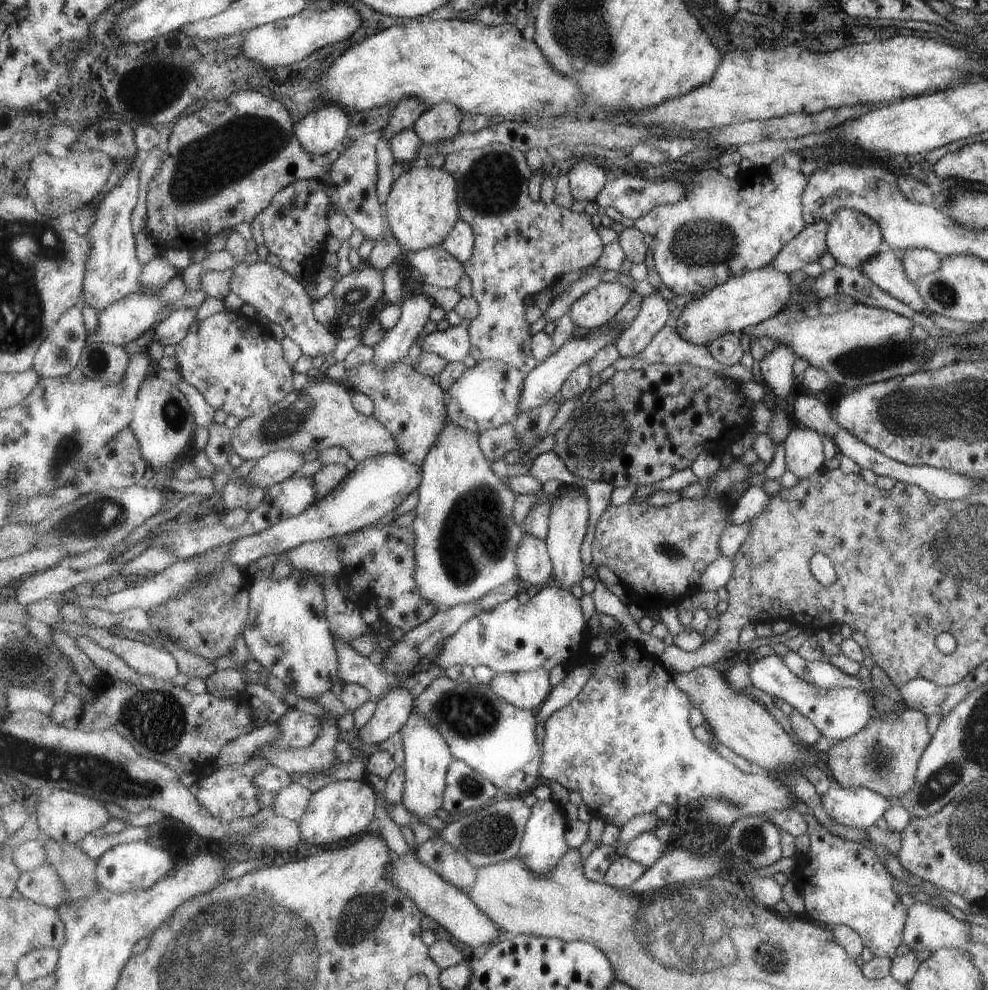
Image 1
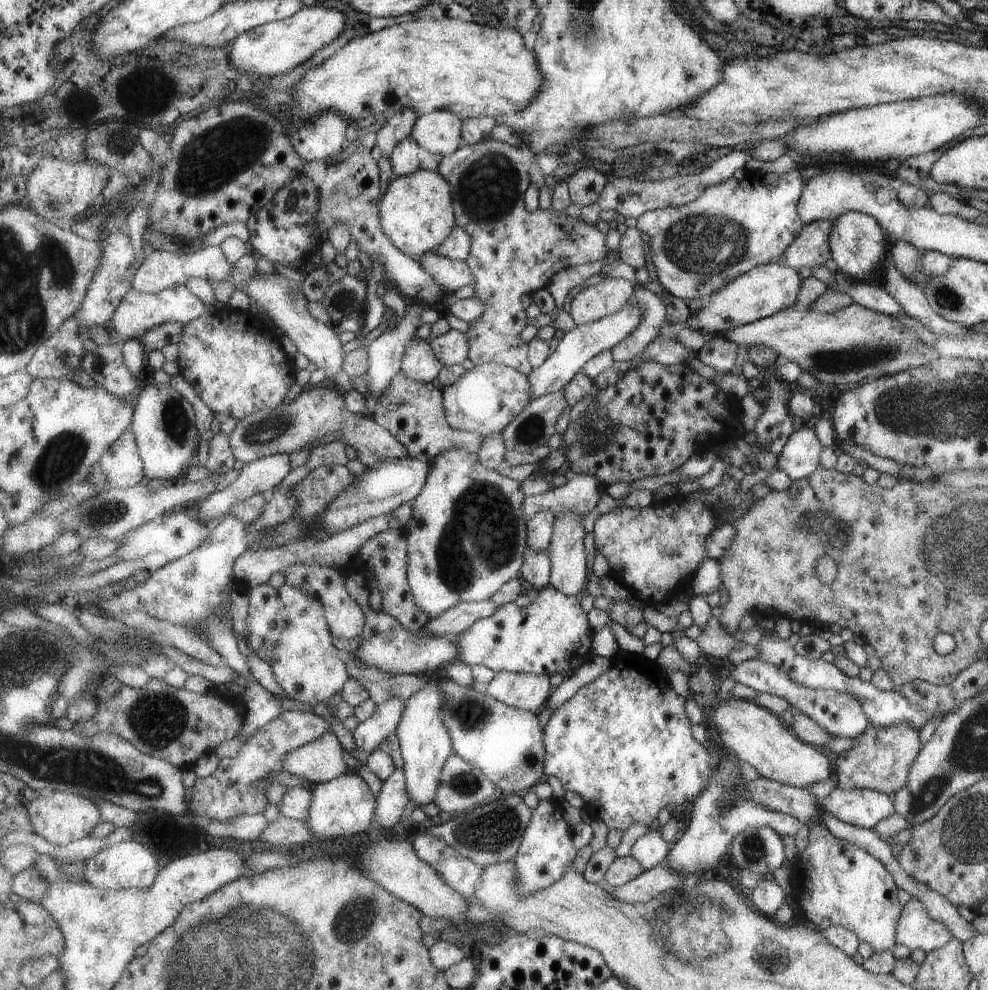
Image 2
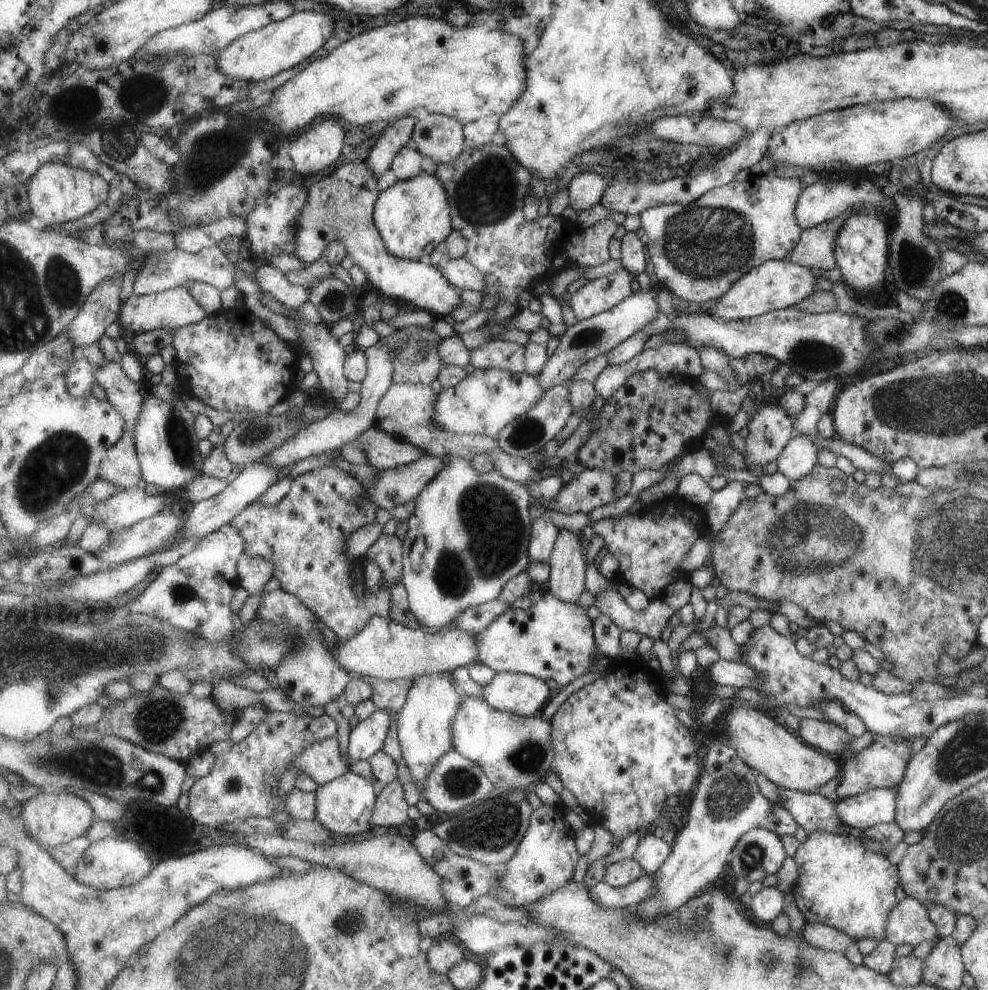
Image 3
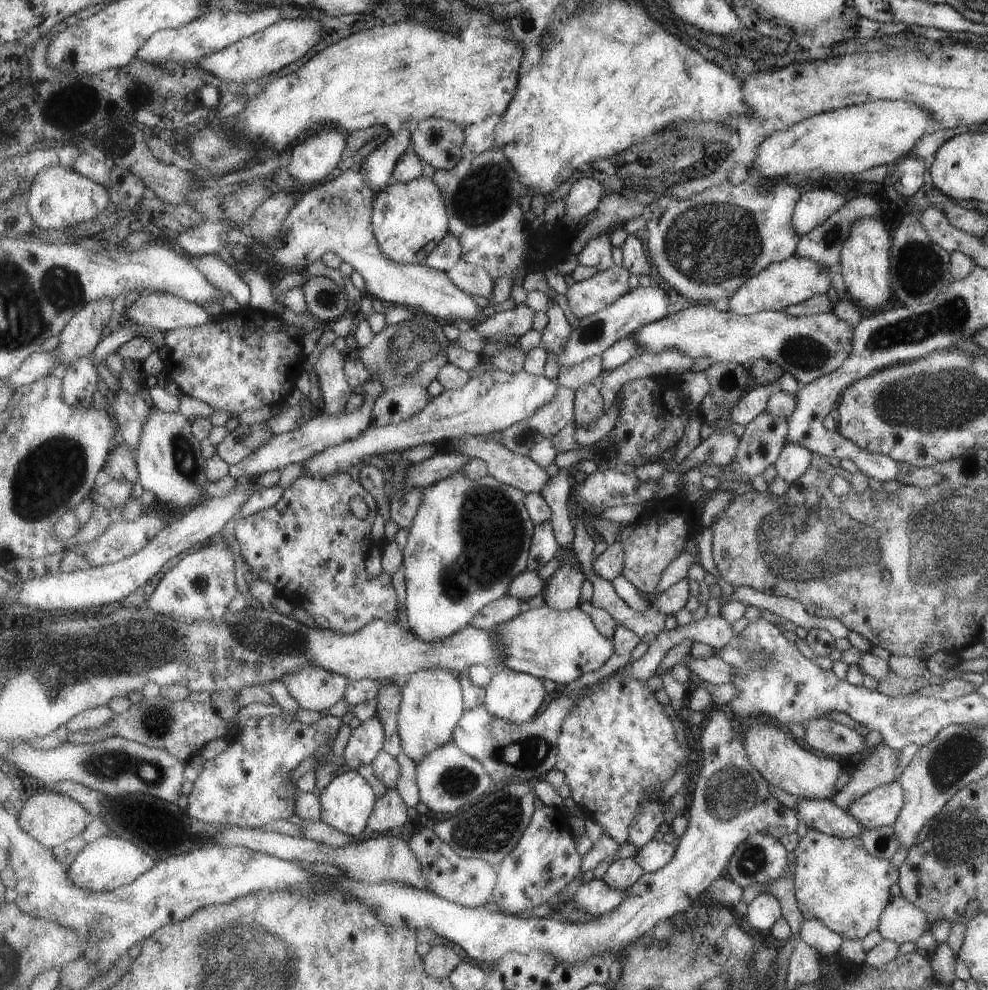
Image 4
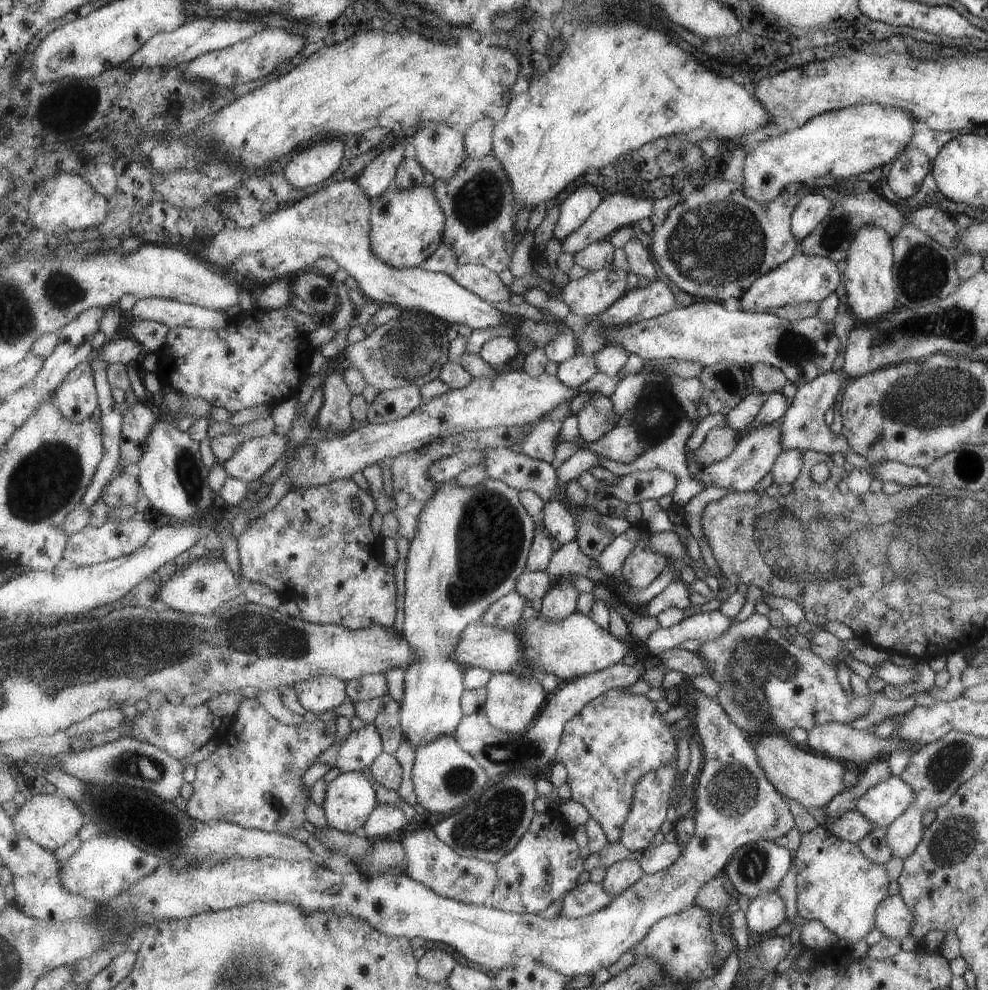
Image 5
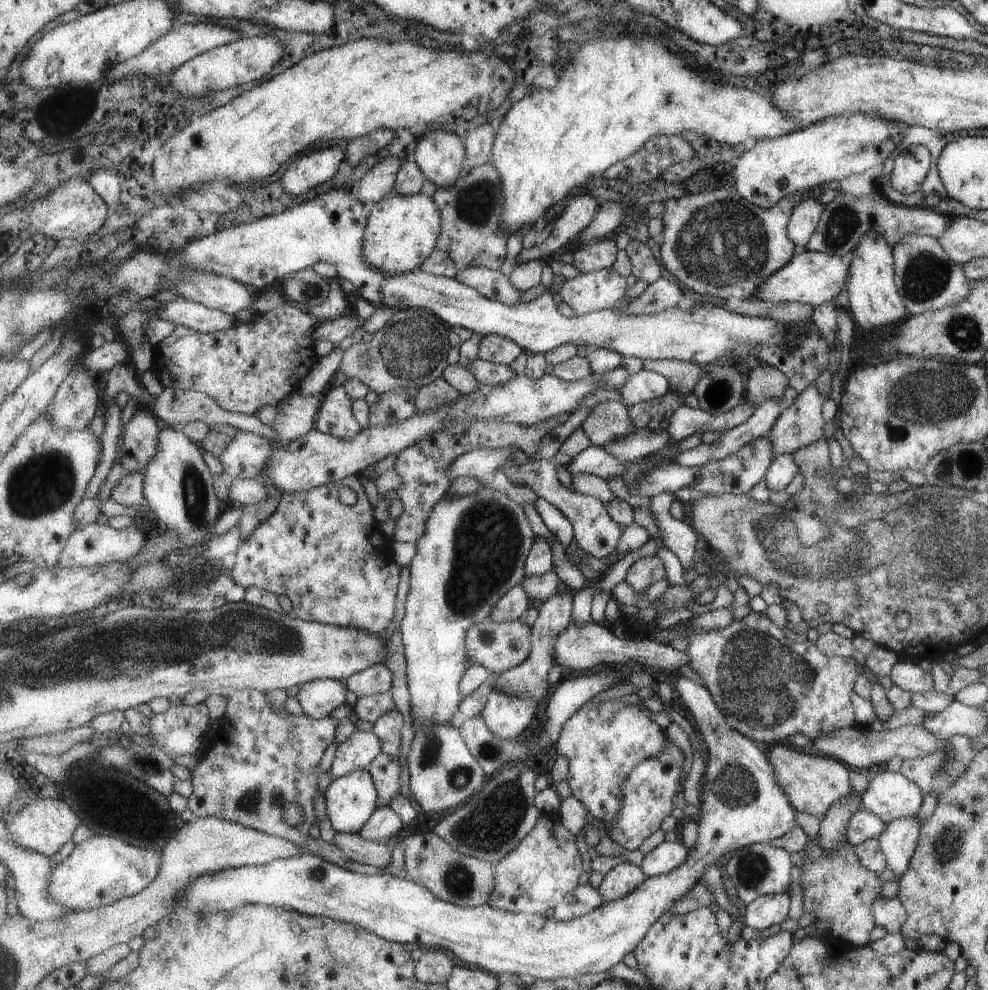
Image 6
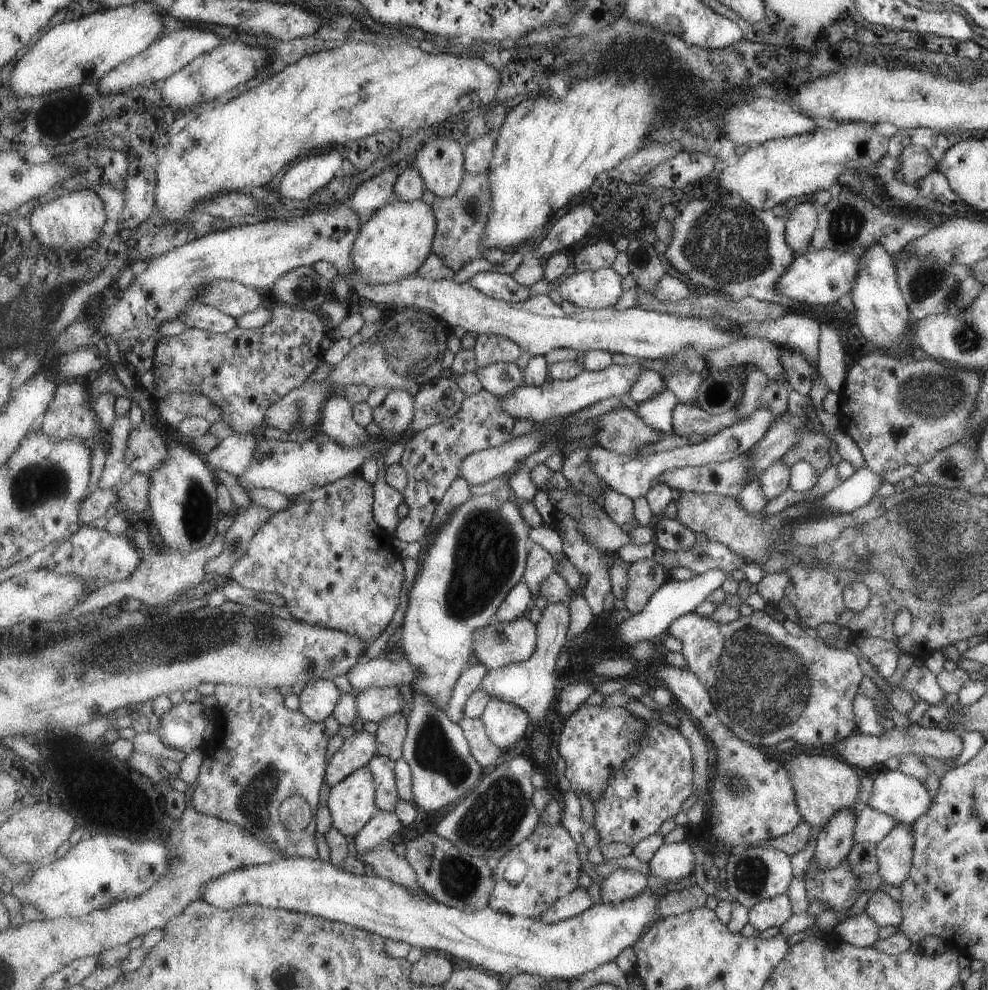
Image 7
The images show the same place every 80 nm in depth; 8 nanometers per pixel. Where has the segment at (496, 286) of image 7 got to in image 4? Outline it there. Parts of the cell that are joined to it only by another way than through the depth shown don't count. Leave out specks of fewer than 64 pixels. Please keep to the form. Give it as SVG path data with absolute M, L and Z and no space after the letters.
M461 259L451 270L448 270L447 274L458 287L461 287L461 290L470 295L489 298L493 294L495 279L485 267L478 267Z

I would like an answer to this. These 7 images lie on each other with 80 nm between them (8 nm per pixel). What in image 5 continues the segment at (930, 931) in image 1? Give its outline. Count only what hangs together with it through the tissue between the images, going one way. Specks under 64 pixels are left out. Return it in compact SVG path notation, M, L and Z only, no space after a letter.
M899 895L887 896L876 910L875 928L881 931L883 937L897 939L910 934L912 910L906 907Z

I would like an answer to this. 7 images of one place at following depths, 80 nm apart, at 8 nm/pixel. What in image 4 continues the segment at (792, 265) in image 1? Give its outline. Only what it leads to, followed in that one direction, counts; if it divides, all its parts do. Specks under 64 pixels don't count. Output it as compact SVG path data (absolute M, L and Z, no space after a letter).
M872 194L850 198L836 213L817 225L815 229L800 235L800 242L797 244L794 254L798 257L813 259L827 269L836 269L840 262L840 250L843 248L844 240L851 232L851 226L860 218L881 216L881 209L878 201L875 202L875 200Z

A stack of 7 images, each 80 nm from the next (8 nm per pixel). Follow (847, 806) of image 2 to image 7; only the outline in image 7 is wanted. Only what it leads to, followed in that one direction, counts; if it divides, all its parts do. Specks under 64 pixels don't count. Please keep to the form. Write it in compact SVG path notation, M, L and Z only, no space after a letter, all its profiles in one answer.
M898 770L880 772L873 779L866 805L890 816L895 823L911 825L928 812L932 800L923 783Z

